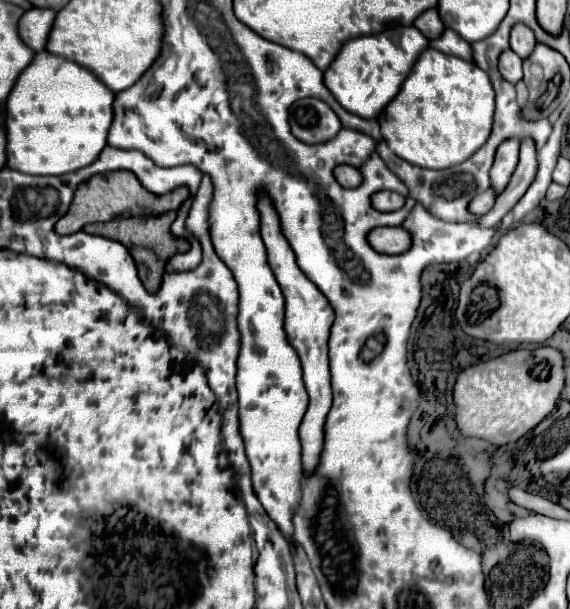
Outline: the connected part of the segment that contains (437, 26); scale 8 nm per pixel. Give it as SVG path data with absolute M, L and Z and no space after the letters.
M436 8L426 10L424 14L420 14L420 16L416 18L414 26L416 26L428 40L434 40L434 38L438 38L438 36L444 32L444 24L442 24Z

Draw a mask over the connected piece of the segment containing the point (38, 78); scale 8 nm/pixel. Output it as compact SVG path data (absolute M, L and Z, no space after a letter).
M38 52L30 62L30 68L18 76L18 84L14 84L8 104L6 104L6 132L8 132L8 168L20 170L24 174L38 174L38 176L58 176L76 172L80 168L90 166L102 148L106 146L108 128L112 124L114 92L102 84L94 74L90 74L80 64L54 56L50 52Z

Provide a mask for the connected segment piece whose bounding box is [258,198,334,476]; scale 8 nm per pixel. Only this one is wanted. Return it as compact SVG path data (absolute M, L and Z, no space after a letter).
M262 198L258 202L258 210L262 214L262 240L268 248L268 262L270 268L282 288L284 300L286 300L286 320L284 320L284 330L288 334L288 342L294 346L302 360L302 370L304 370L304 384L310 396L310 406L308 412L300 424L300 442L302 442L302 468L306 476L314 474L314 468L318 466L322 448L324 448L324 424L326 416L332 406L332 388L330 388L330 370L328 370L328 334L330 326L334 320L334 312L328 304L328 300L322 296L322 292L302 274L302 270L296 264L294 252L288 246L280 224L278 224L278 214L268 198Z

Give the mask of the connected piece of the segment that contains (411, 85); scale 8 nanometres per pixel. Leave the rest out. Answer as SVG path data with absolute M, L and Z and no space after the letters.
M426 48L426 52L422 52L418 64L414 64L398 96L378 116L384 140L402 160L414 166L434 170L462 164L478 148L482 148L482 144L486 144L490 136L492 120L494 120L494 88L488 72L480 70L474 62L466 62L458 56L446 56L436 48Z

